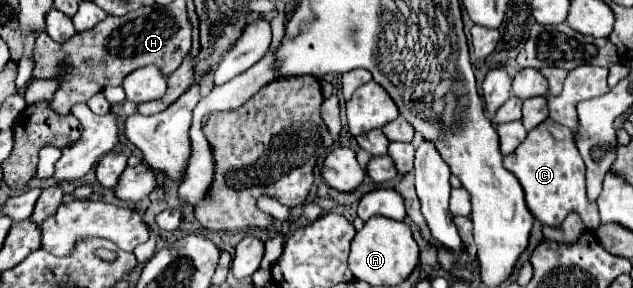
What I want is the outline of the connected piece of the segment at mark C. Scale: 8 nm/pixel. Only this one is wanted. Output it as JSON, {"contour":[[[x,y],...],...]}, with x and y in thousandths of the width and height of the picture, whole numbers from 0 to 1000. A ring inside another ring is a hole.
{"contour":[[[872,413],[856,420],[850,441],[834,455],[831,483],[809,538],[796,545],[796,580],[806,587],[821,628],[831,670],[831,712],[856,781],[882,788],[897,740],[910,733],[916,740],[929,795],[948,788],[945,719],[926,691],[926,642],[923,642],[926,580],[910,517],[907,462],[897,441],[888,441]]]}

